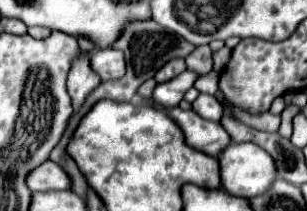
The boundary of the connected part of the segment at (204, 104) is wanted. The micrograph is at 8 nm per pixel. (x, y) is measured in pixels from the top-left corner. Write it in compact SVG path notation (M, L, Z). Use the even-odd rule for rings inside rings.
M201 93L195 101L193 101L193 109L203 115L203 119L209 119L209 121L219 121L221 119L221 113L223 113L223 107L219 105L219 101L211 95L205 95Z

